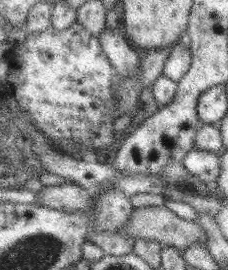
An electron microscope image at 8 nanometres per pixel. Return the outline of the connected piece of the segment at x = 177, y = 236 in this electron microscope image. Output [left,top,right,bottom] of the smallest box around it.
[126,206,207,251]

